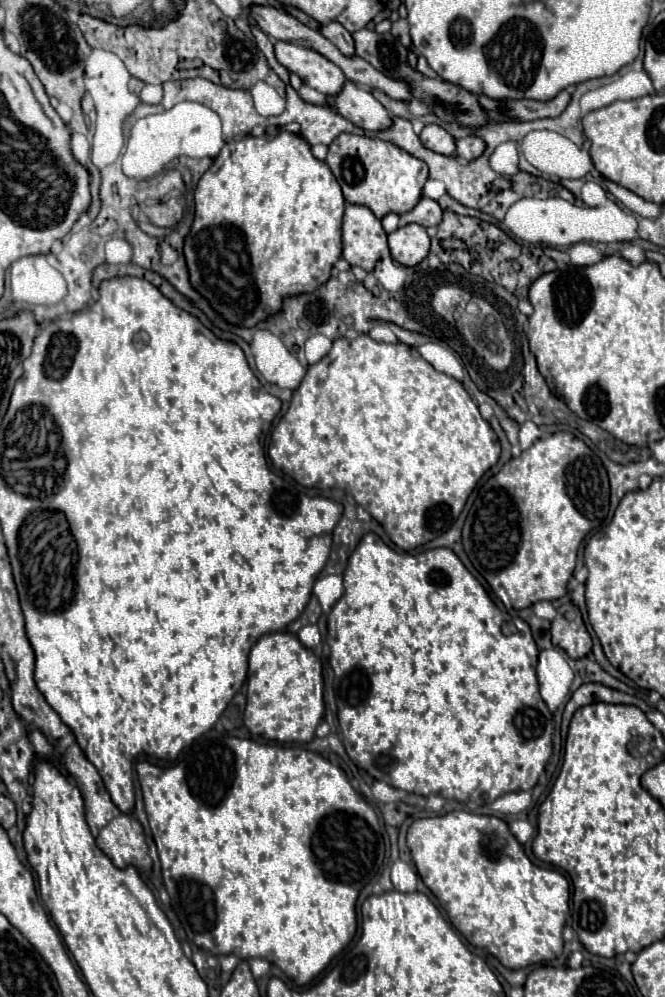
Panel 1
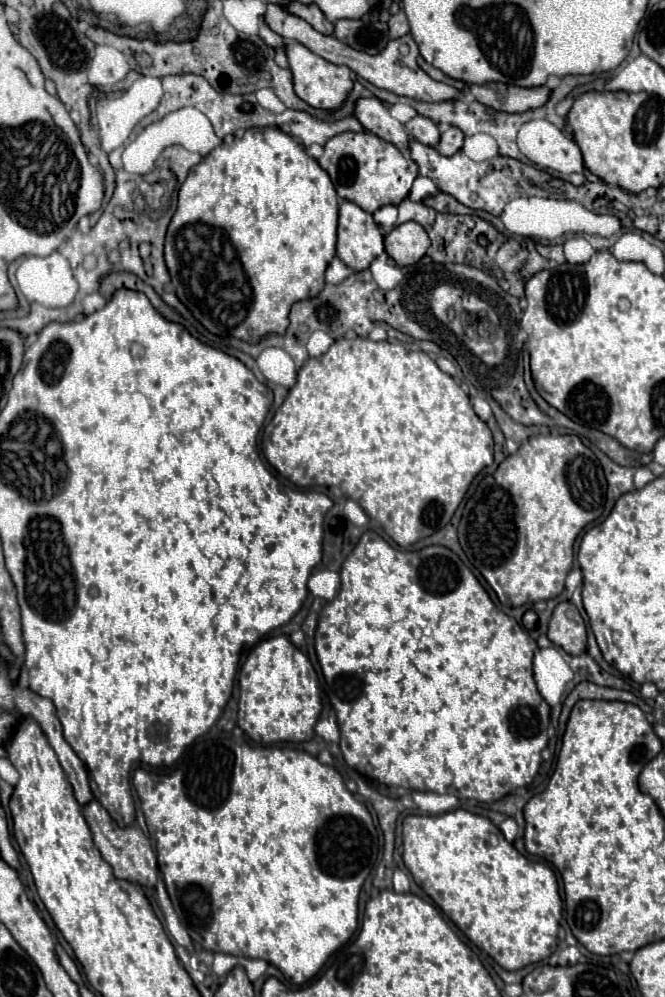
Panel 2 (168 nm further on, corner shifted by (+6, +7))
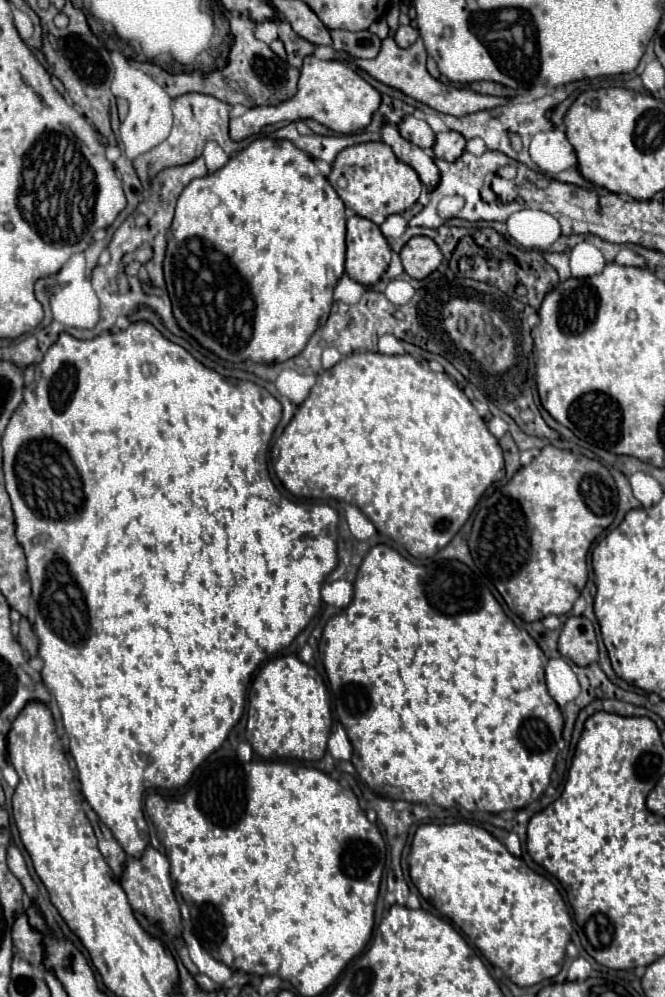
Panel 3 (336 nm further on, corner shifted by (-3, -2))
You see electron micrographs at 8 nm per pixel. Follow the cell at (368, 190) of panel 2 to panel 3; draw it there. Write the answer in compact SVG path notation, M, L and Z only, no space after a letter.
M364 142L344 148L328 176L332 188L338 192L346 208L354 210L354 214L372 220L374 224L382 224L390 214L400 214L408 210L422 192L422 182L418 174L398 160L392 148L384 142Z

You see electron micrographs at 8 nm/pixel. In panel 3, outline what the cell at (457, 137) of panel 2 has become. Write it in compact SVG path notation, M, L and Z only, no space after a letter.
M448 130L448 132L440 132L436 134L436 142L432 146L432 152L436 158L442 158L446 162L454 162L466 148L466 140L462 138L462 134Z

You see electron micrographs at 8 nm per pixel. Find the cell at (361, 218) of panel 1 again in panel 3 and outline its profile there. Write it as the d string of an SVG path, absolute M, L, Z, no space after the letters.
M348 218L346 232L346 274L364 286L372 286L386 272L392 258L392 248L380 228L362 218Z

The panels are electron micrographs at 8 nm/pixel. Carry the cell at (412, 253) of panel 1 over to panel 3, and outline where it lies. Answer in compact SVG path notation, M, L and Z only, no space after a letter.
M414 236L412 240L406 242L406 246L400 252L402 266L410 278L422 280L428 274L432 274L440 262L442 262L442 252L434 244L432 238L428 236Z

